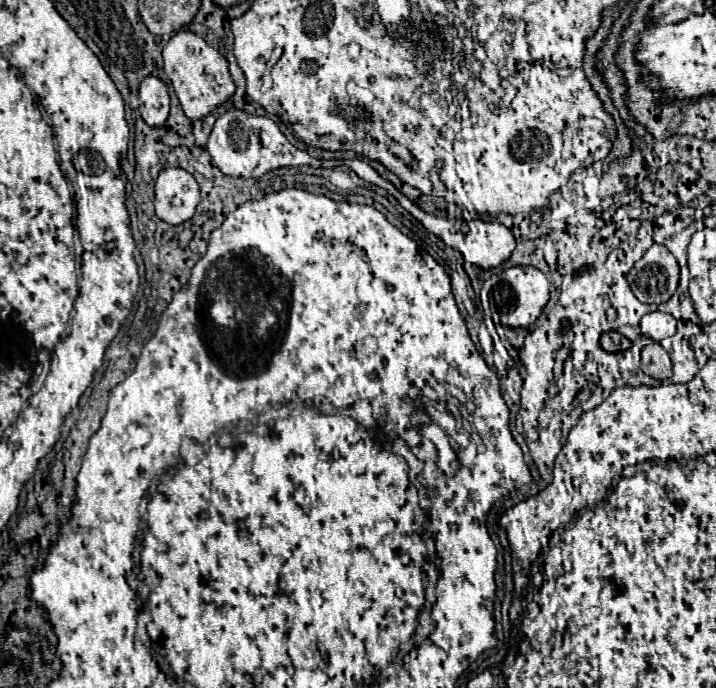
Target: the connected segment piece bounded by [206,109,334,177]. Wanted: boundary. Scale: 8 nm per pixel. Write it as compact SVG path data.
M230 109L216 119L206 143L206 151L210 153L214 165L224 175L232 175L232 177L262 177L266 171L272 171L278 167L290 167L290 165L292 167L298 167L298 165L334 167L334 163L330 161L314 159L306 151L296 149L272 119L250 115L240 109Z

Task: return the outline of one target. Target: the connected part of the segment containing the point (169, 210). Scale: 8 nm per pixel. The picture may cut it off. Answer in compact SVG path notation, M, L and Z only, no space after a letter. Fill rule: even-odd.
M164 167L156 179L156 215L170 223L180 225L192 219L200 203L200 187L192 173L180 167Z

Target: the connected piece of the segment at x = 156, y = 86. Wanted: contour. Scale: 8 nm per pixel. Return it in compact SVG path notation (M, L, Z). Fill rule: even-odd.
M146 77L140 83L138 89L138 109L142 119L152 125L152 127L160 127L164 125L168 111L170 111L170 97L168 97L168 89L166 85L158 79L158 77Z

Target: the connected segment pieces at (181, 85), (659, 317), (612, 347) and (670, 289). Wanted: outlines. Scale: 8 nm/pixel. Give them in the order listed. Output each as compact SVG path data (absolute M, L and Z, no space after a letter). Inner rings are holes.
M178 31L164 45L162 55L164 55L164 71L174 85L174 91L180 99L186 117L202 119L234 93L234 83L228 73L228 61L193 32ZM198 87L200 87L200 99L198 99Z
M652 311L642 317L640 329L642 329L642 335L654 341L662 341L664 337L670 337L676 333L676 319L670 313Z
M608 331L600 337L600 345L604 351L610 351L610 353L616 353L616 351L626 351L632 343L630 339L626 339L624 335L620 335L618 331Z
M652 245L628 273L632 293L650 305L668 301L678 287L678 261L664 245Z

